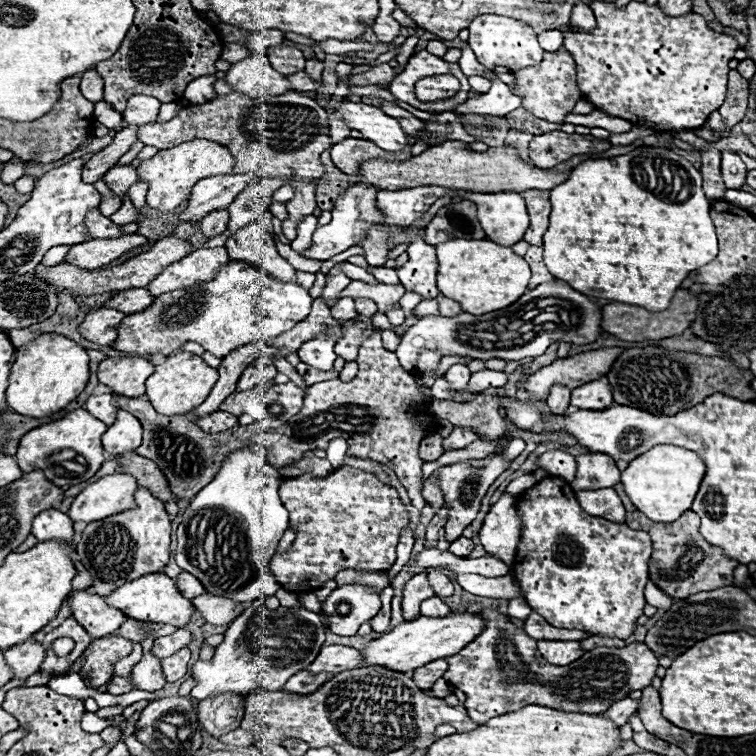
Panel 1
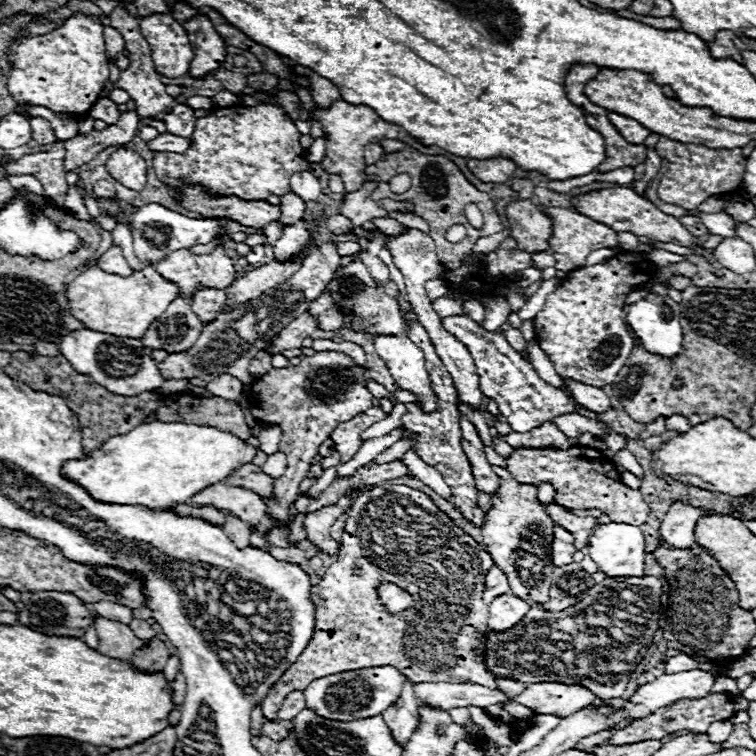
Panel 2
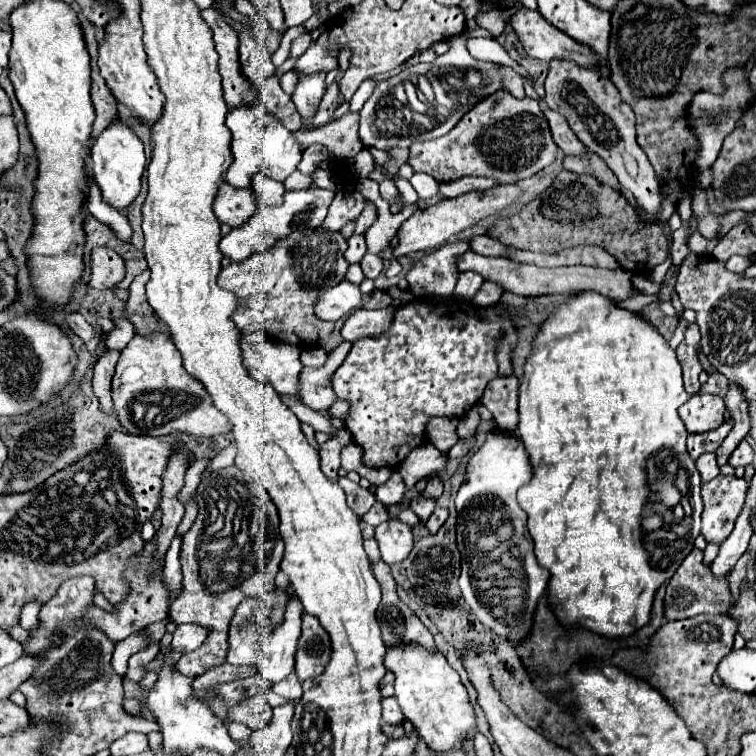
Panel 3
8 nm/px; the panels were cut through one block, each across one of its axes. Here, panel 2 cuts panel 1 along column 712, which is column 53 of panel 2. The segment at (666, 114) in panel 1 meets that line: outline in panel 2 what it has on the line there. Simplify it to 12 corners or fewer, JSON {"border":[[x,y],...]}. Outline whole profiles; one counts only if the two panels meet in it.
{"border":[[72,16],[14,44],[16,102],[76,120],[110,76],[104,26]]}

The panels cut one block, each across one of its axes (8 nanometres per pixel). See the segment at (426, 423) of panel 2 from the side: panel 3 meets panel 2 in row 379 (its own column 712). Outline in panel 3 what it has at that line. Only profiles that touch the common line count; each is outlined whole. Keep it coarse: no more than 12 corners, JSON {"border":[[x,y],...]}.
{"border":[[730,424],[706,434],[688,436],[688,452],[696,460],[704,452],[716,452]]}

